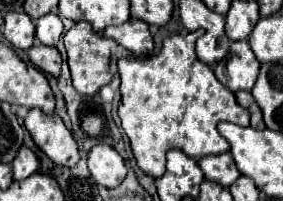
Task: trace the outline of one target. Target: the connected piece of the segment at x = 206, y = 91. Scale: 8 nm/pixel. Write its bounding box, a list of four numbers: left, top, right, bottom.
[117,31,249,179]

